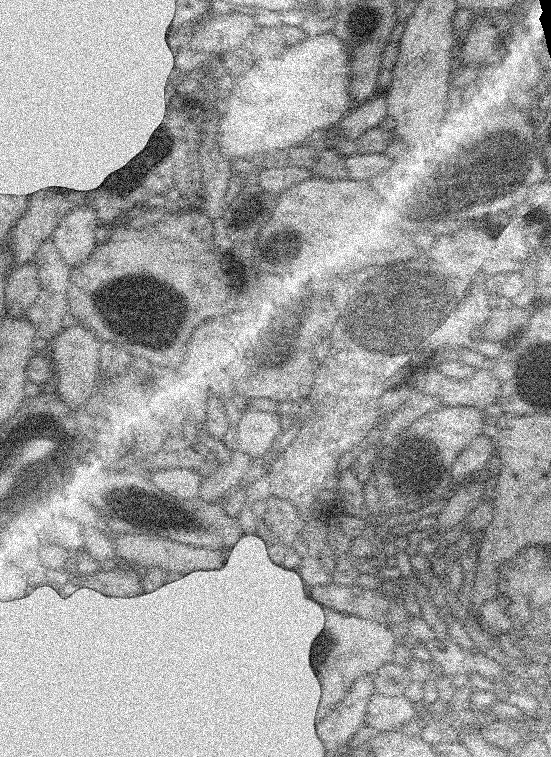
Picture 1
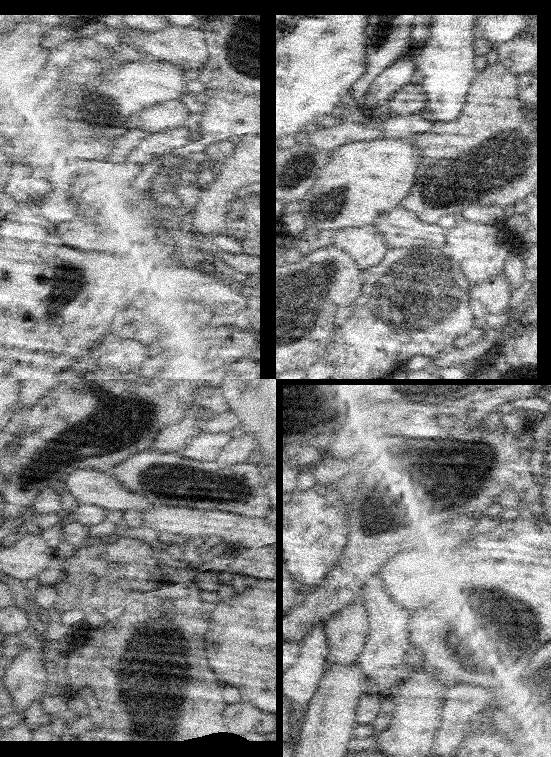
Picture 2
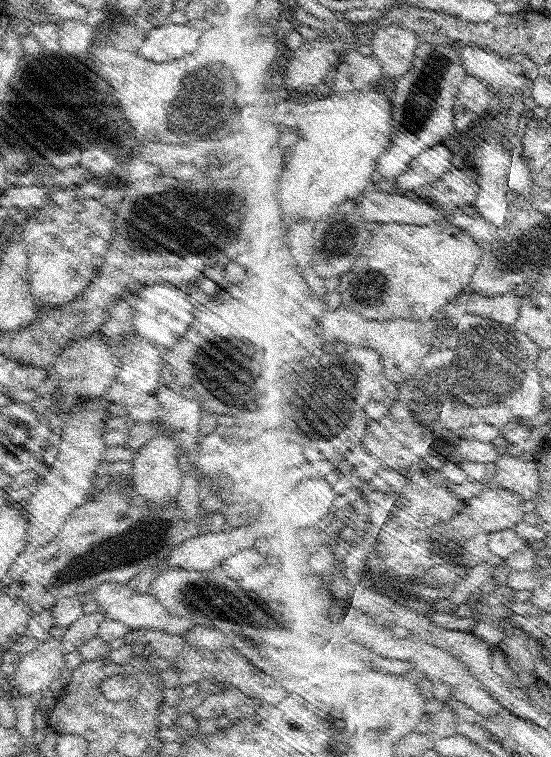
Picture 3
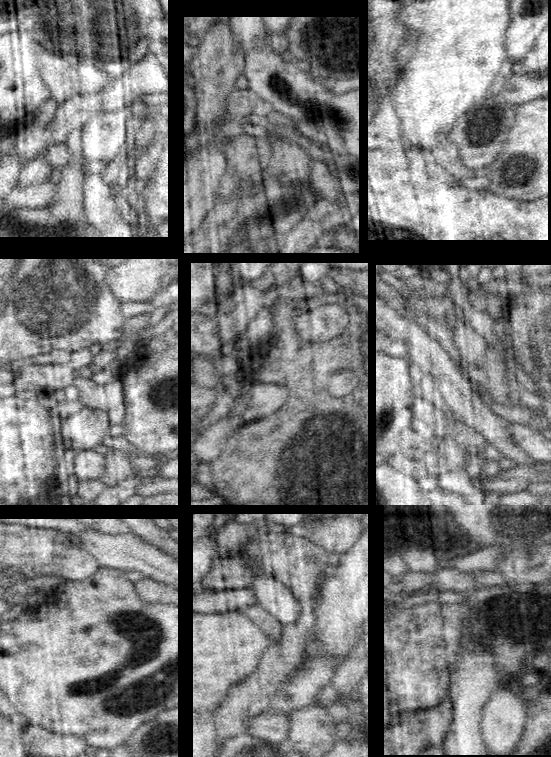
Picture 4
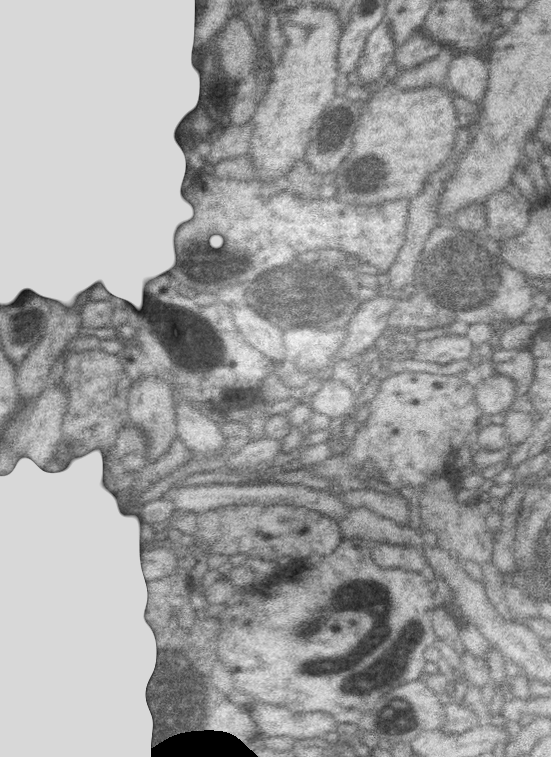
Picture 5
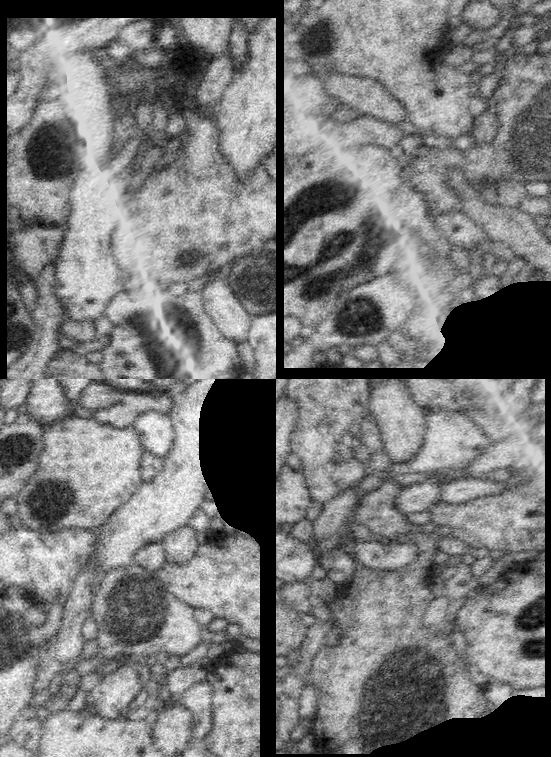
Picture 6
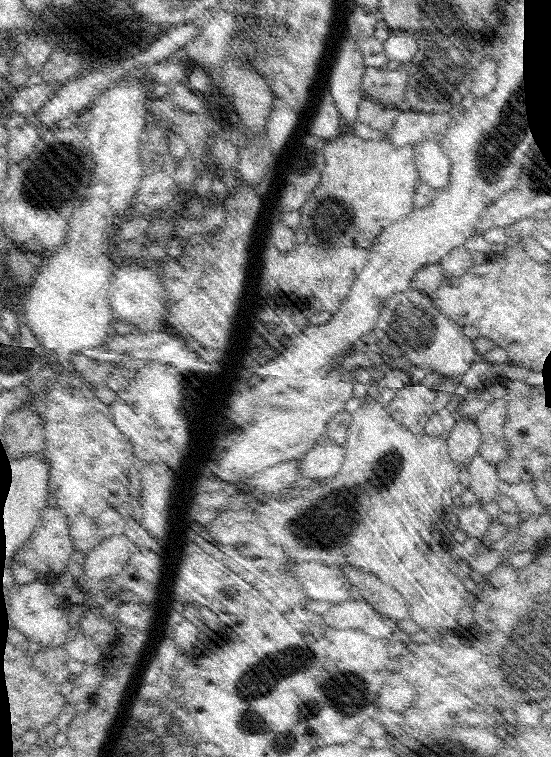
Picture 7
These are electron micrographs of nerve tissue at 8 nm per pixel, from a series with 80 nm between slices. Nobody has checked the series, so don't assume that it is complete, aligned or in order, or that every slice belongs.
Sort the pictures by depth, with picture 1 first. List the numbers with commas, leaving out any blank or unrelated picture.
1, 2, 3, 4, 5, 6, 7

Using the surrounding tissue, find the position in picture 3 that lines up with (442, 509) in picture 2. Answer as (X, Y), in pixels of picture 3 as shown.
(209, 258)

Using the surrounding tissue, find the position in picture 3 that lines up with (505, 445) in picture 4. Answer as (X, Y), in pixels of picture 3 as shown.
(524, 745)

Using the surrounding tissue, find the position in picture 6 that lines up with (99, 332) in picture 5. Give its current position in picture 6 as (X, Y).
(88, 347)

